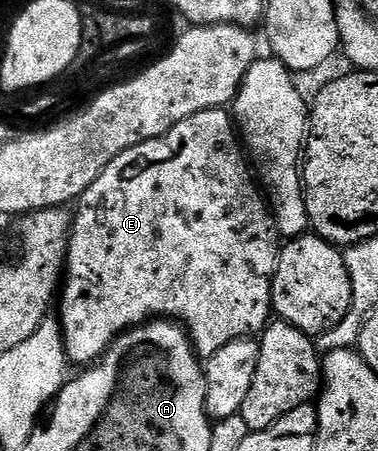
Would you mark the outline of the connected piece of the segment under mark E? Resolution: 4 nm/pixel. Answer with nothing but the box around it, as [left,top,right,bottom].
[60,109,280,368]

